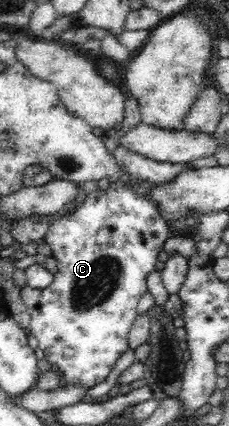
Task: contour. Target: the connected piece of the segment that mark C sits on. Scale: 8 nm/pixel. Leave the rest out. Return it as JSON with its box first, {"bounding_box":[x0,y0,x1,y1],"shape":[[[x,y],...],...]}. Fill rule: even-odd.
{"bounding_box":[20,182,175,388],"shape":[[[111,182],[107,189],[95,189],[89,193],[73,213],[55,217],[48,227],[44,240],[57,260],[58,271],[49,287],[21,288],[20,296],[25,302],[30,317],[29,331],[35,337],[34,346],[61,372],[69,385],[92,388],[103,382],[115,361],[127,351],[128,333],[135,321],[139,299],[147,293],[147,275],[155,271],[157,255],[167,239],[175,237],[170,223],[152,199],[138,195],[131,187],[121,182]]]}

